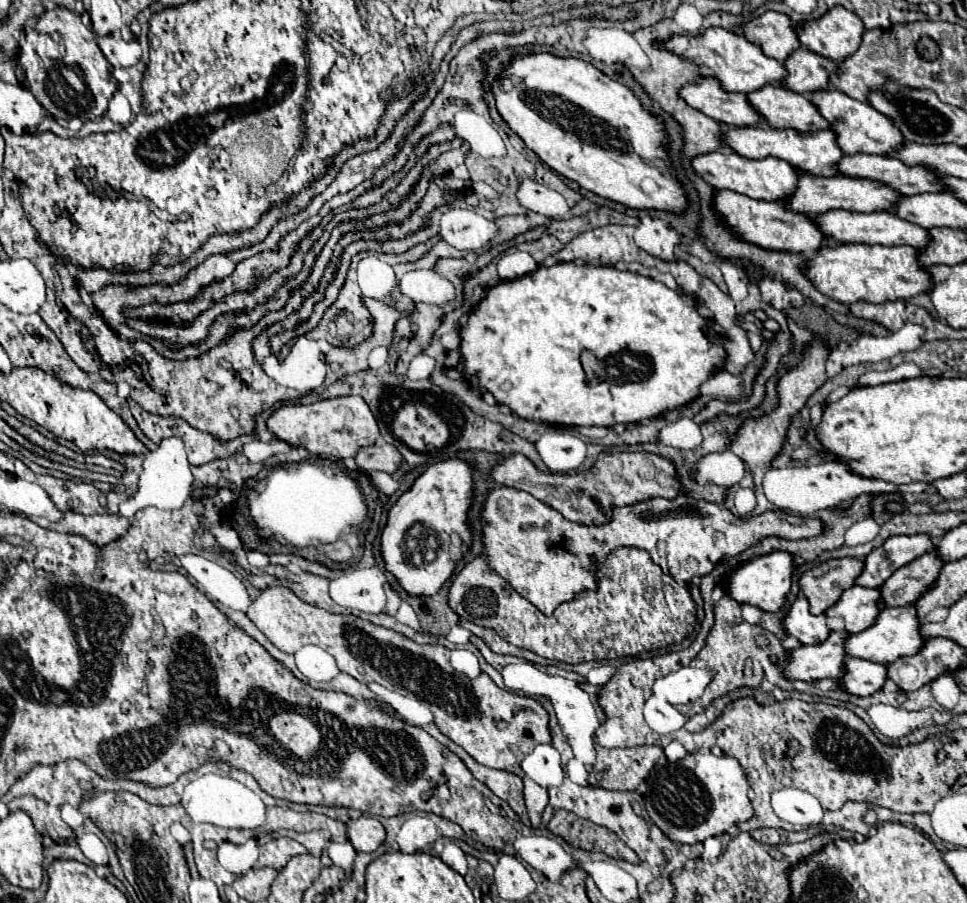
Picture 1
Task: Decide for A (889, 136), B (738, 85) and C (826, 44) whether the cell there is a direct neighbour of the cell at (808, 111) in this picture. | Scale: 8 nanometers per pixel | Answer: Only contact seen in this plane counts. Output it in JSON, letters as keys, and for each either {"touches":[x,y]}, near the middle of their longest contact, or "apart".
{"A":{"touches":[819,112]},"B":{"touches":[761,86]},"C":"apart"}

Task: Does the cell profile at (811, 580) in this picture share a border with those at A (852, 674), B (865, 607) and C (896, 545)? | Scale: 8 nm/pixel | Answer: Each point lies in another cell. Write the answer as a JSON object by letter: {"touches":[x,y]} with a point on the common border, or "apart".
{"A":"apart","B":{"touches":[838,598]},"C":{"touches":[860,572]}}

